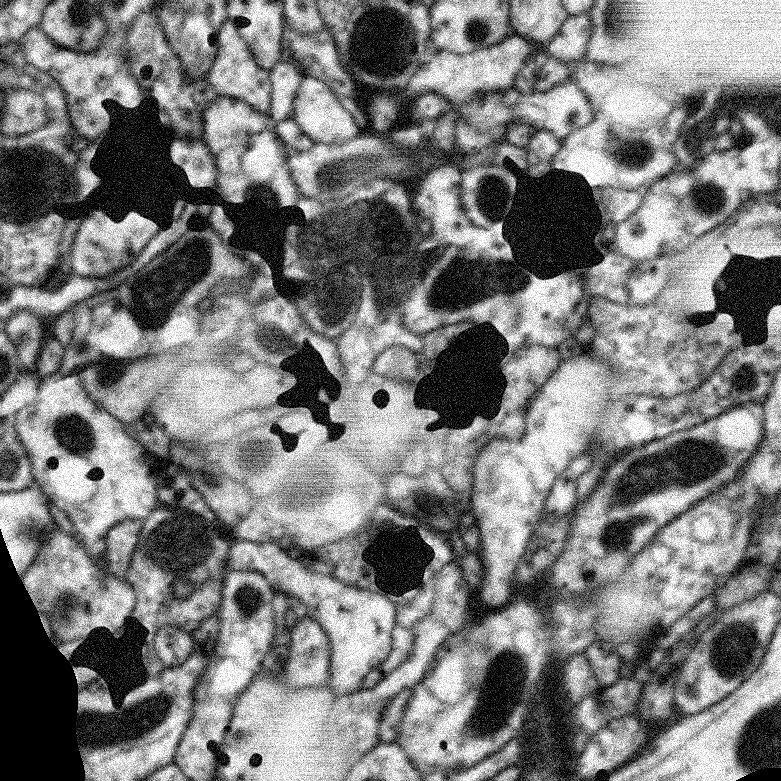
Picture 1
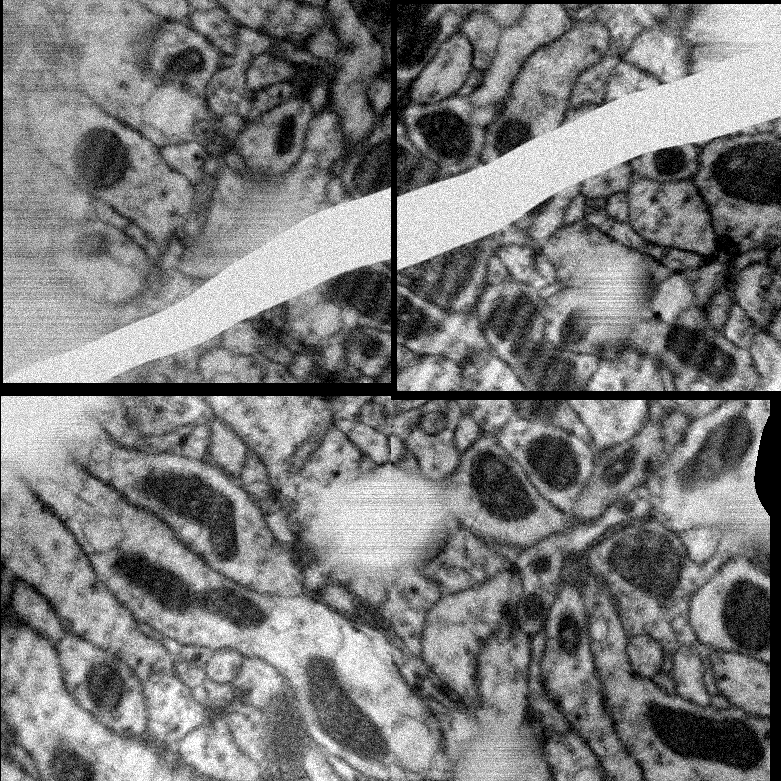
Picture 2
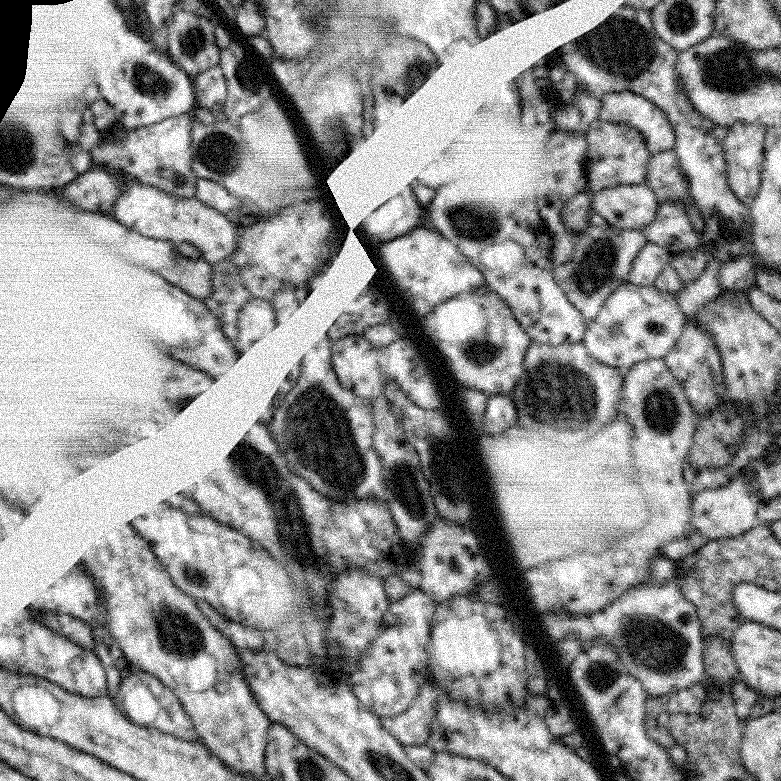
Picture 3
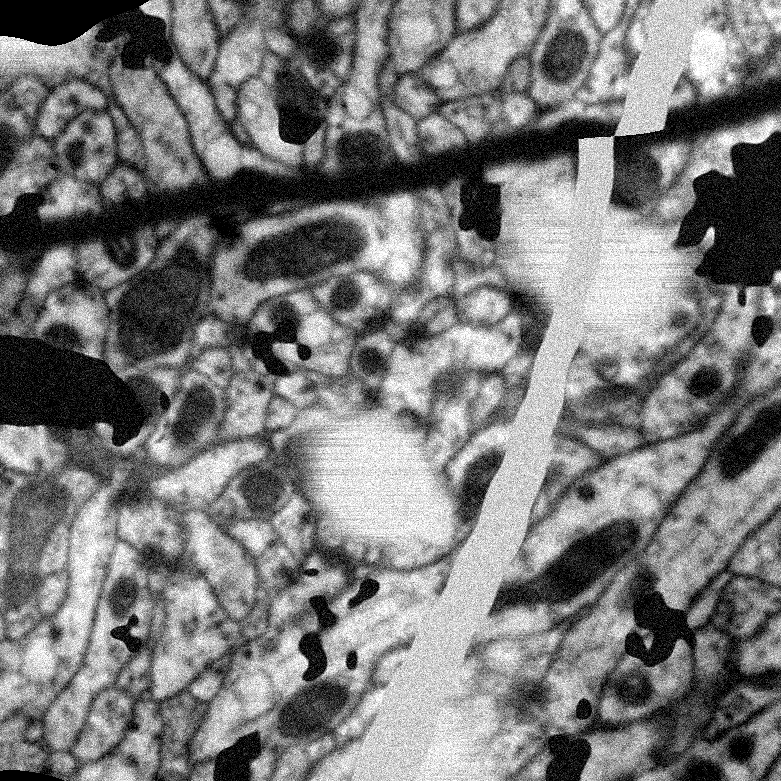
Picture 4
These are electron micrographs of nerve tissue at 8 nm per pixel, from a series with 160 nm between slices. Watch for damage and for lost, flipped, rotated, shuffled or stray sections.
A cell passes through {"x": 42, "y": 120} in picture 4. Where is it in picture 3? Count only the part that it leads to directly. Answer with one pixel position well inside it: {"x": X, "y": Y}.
{"x": 624, "y": 108}

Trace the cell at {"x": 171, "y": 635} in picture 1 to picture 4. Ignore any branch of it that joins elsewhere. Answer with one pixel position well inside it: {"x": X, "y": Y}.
{"x": 53, "y": 591}

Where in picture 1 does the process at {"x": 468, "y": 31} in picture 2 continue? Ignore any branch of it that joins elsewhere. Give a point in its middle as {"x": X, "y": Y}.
{"x": 287, "y": 79}

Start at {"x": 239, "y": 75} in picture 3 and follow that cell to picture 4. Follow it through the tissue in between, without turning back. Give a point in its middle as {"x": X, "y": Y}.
{"x": 475, "y": 116}

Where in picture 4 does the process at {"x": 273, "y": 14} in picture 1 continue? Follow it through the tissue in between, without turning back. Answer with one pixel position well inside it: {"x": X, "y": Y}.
{"x": 195, "y": 33}

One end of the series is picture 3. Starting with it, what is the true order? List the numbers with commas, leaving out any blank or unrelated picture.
3, 4, 2, 1

